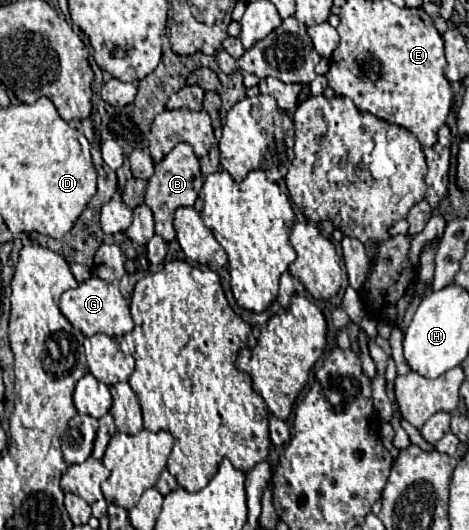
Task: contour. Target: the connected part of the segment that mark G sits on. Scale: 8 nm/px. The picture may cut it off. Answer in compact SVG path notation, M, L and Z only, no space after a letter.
M92 275L84 283L80 283L76 289L68 289L66 293L62 293L60 311L86 337L92 337L96 333L118 337L118 335L124 335L124 333L132 331L132 327L134 327L134 321L132 321L132 315L130 315L130 307L124 301L118 285L102 281L96 275Z

